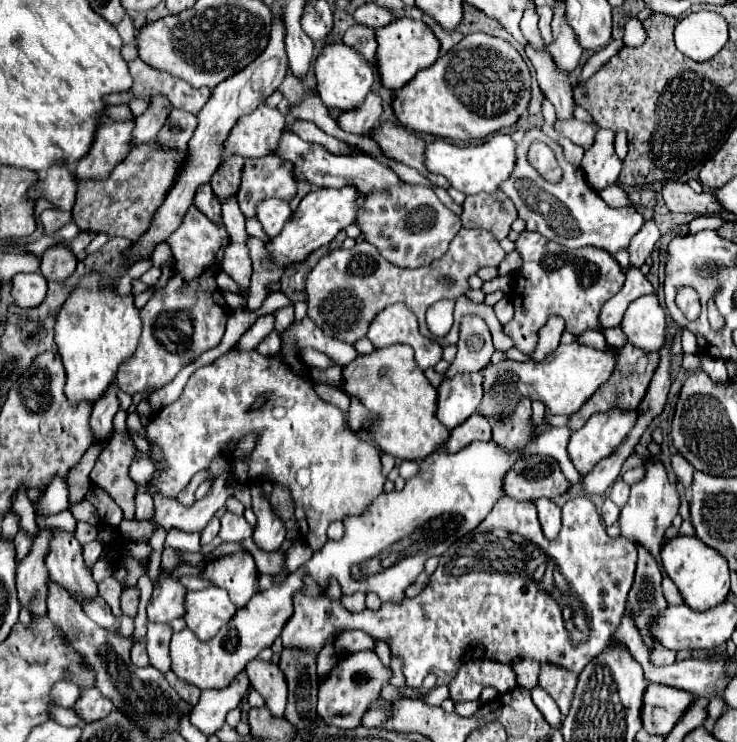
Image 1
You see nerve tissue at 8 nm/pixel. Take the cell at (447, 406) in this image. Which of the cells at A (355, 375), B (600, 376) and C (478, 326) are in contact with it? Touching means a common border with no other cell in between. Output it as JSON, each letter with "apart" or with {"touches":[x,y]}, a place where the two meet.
{"A":{"touches":[437,412]},"B":{"touches":[483,390]},"C":{"touches":[460,373]}}

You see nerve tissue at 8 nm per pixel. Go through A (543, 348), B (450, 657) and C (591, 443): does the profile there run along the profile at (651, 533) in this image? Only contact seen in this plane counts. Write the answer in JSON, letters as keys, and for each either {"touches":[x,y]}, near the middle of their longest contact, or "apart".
{"A":"apart","B":{"touches":[627,538]},"C":"apart"}

